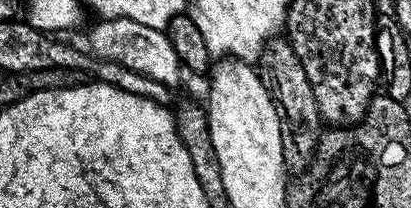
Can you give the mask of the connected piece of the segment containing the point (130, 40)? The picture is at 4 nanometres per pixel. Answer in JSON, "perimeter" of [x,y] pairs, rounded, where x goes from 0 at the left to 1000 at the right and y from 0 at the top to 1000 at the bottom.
{"perimeter":[[[243,91],[231,111],[236,120],[214,159],[212,231],[224,269],[246,293],[297,303],[297,322],[316,322],[316,341],[336,341],[384,399],[428,418],[443,317],[433,264],[423,264],[423,226],[401,144],[326,111],[326,91]]]}

